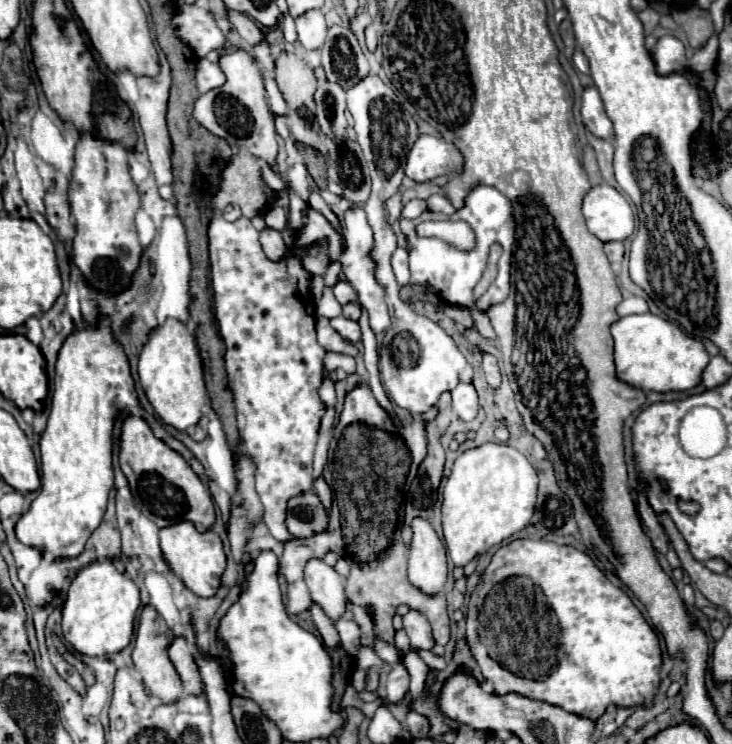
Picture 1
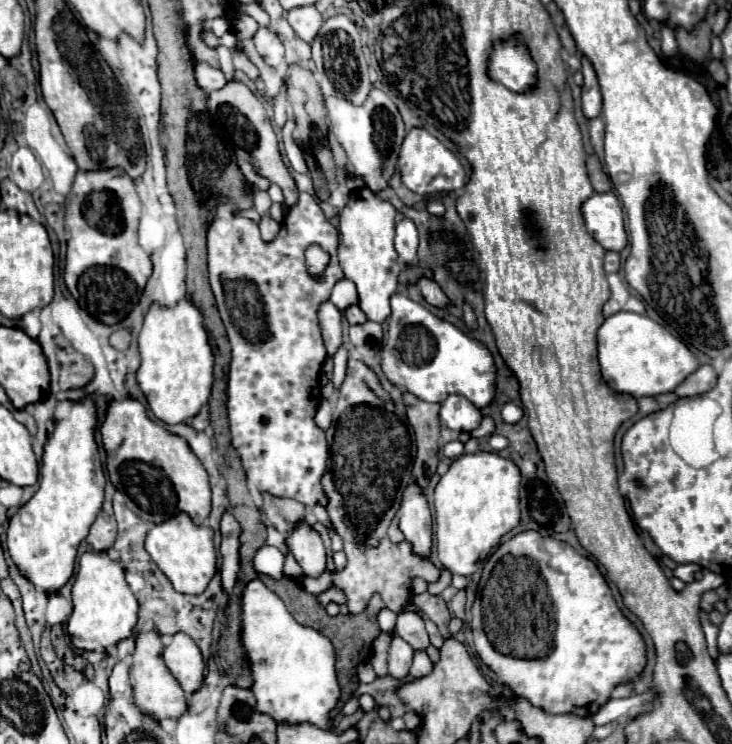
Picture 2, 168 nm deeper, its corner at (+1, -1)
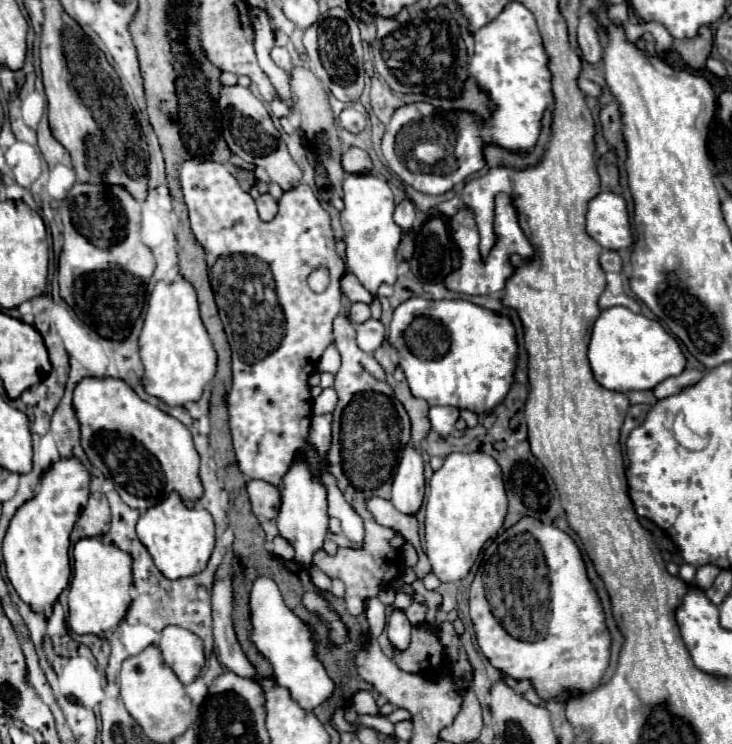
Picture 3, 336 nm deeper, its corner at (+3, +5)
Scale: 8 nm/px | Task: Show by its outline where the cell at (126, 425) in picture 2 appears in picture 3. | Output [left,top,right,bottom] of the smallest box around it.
[73,377,203,511]

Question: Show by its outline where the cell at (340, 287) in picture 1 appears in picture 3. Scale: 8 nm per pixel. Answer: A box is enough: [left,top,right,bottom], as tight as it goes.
[341,273,371,303]

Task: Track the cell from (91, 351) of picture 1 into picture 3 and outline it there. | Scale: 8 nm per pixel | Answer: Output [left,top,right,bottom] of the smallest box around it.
[3,457,91,617]

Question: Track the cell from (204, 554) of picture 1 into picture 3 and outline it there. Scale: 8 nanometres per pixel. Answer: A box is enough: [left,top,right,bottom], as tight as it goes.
[137,493,215,581]

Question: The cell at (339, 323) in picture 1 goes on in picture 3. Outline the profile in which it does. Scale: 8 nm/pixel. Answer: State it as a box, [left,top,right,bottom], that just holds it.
[355,319,385,353]

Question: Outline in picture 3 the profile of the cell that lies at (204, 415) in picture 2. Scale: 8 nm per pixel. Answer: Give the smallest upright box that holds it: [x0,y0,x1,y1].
[185,389,209,419]

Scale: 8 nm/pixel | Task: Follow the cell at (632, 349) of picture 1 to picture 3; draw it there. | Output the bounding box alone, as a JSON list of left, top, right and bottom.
[589,307,685,391]

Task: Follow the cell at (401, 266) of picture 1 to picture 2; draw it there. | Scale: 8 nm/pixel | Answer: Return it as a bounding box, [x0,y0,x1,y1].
[395,219,419,263]

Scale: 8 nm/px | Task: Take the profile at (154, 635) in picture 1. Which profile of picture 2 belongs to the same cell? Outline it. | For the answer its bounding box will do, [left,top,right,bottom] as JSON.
[129,631,187,721]

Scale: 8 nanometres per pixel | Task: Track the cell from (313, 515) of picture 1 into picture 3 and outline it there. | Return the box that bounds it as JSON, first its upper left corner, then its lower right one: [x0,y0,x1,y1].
[247,481,281,519]

